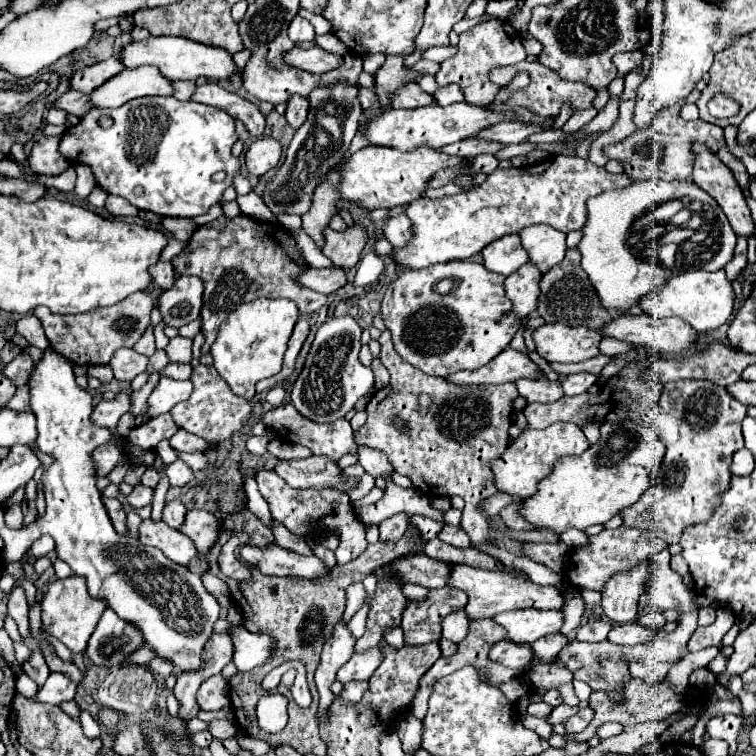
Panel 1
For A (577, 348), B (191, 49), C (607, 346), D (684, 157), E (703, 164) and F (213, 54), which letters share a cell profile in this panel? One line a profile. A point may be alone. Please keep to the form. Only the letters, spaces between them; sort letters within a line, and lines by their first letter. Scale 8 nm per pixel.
A
B F
C
D
E

